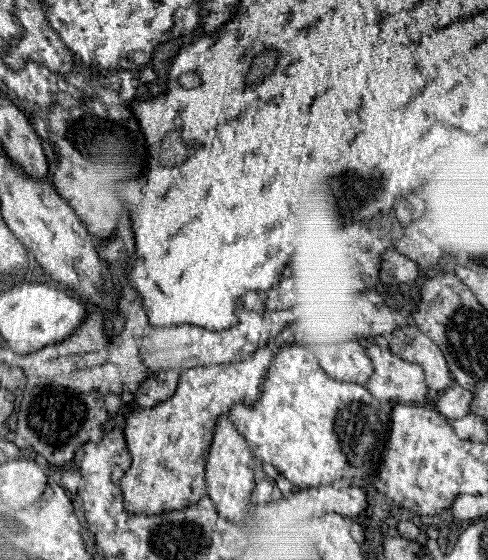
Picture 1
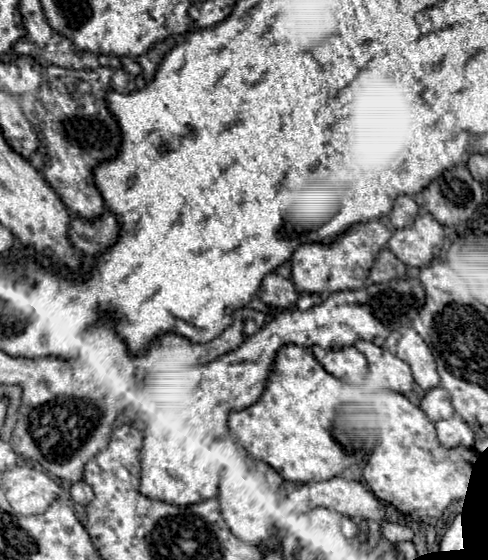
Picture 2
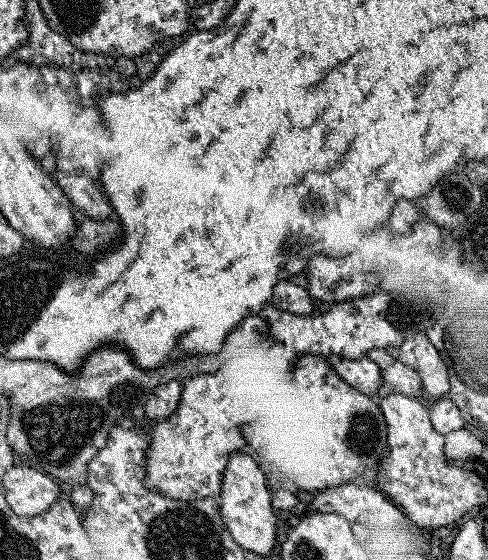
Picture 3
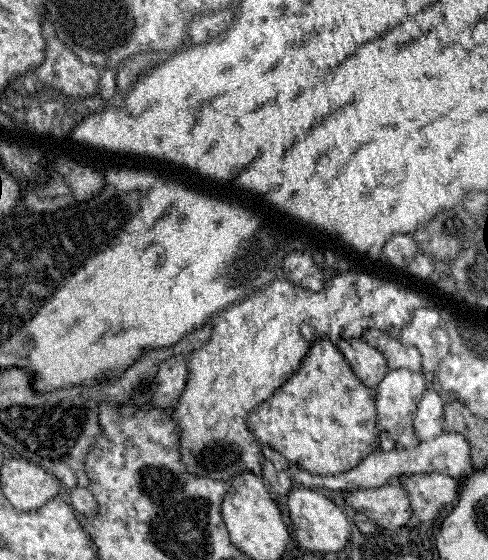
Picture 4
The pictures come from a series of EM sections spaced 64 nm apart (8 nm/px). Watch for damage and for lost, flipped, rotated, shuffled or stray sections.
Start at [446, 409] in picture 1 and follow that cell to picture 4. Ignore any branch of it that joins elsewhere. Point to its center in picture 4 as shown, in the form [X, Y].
[429, 422]

